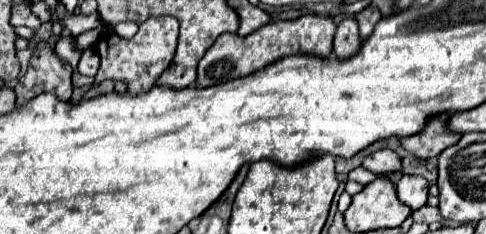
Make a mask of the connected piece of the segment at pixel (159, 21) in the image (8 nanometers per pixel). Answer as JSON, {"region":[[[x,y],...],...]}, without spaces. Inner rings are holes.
{"region":[[[152,17],[152,19],[144,21],[132,39],[120,39],[118,35],[102,37],[96,43],[96,51],[102,59],[102,63],[100,63],[100,69],[94,79],[96,79],[96,83],[102,83],[106,79],[124,81],[128,85],[130,95],[146,93],[154,87],[156,79],[170,65],[170,61],[176,53],[176,41],[178,41],[178,19],[176,17],[156,17],[156,19]]]}

